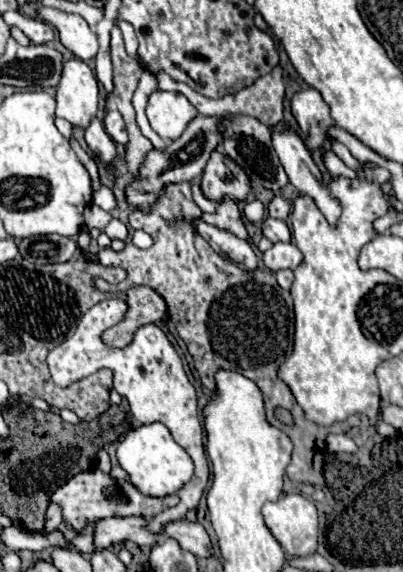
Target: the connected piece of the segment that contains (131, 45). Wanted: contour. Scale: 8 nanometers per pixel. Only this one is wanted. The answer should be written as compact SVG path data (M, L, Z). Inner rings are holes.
M114 19L114 25L118 25L120 31L122 31L122 37L124 37L124 43L126 43L126 53L128 53L132 59L136 59L142 69L146 69L146 63L144 63L142 57L138 55L138 39L136 39L134 27L132 27L128 21L122 21L122 19Z

